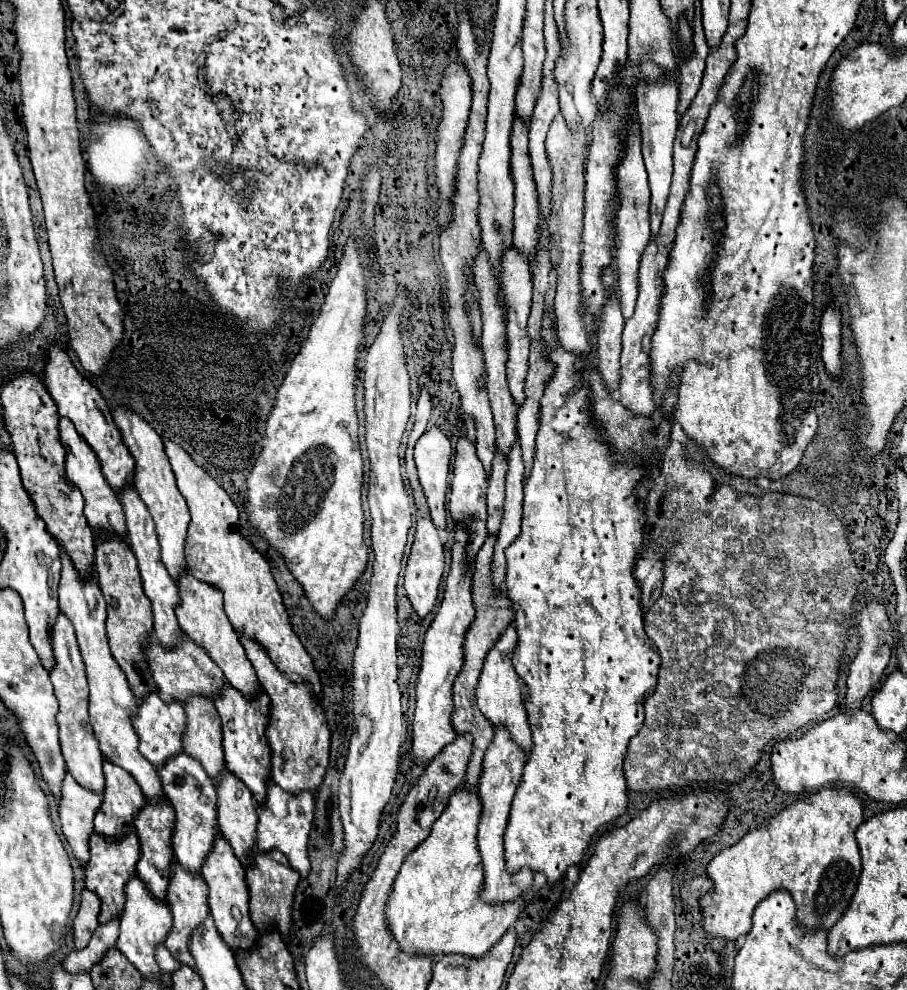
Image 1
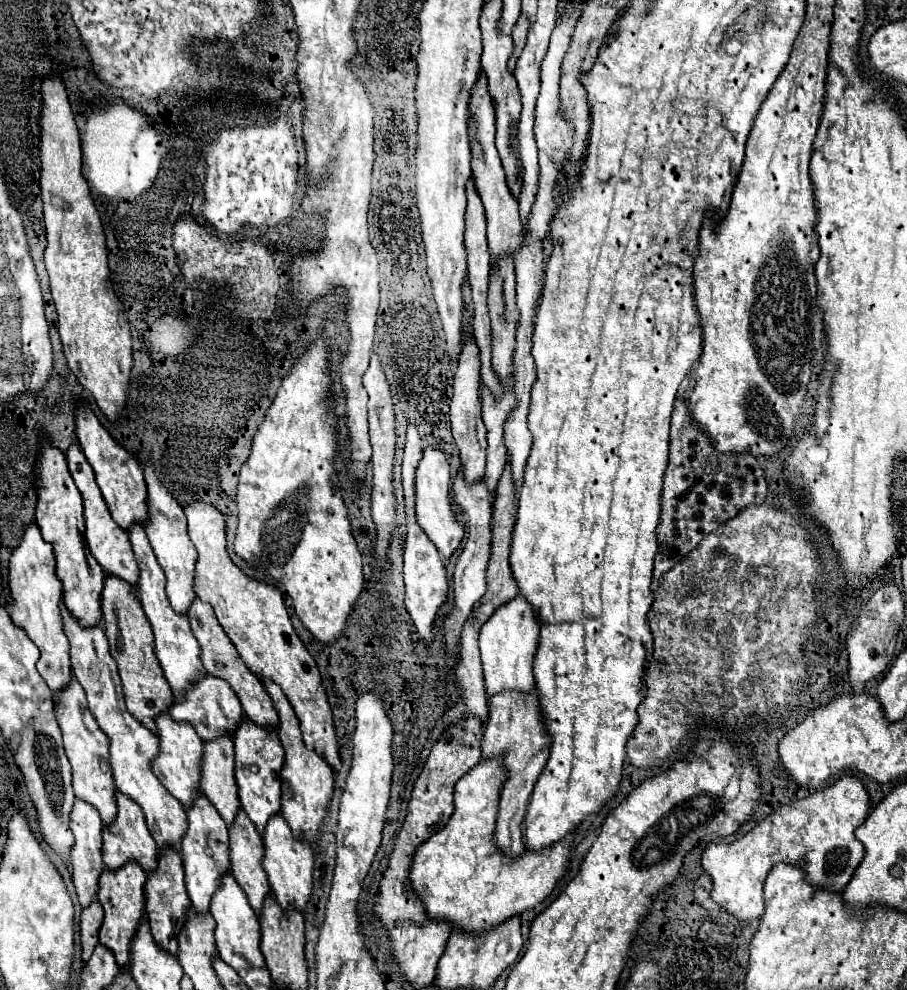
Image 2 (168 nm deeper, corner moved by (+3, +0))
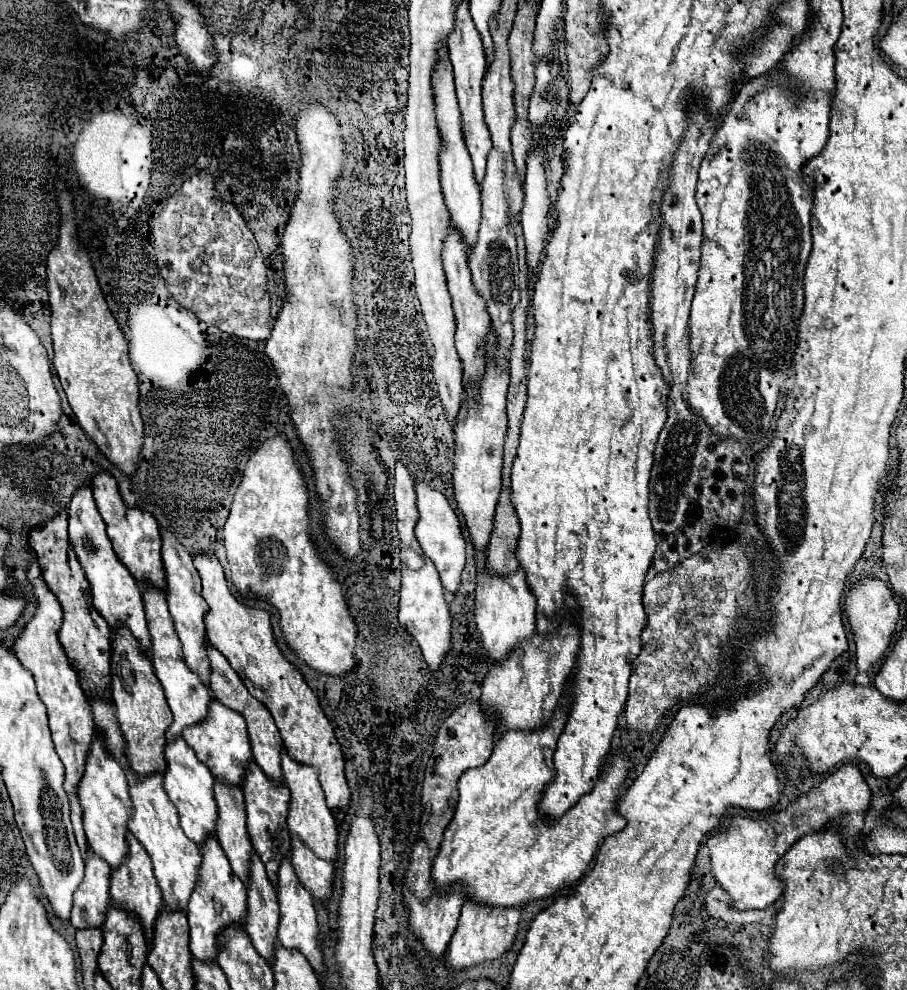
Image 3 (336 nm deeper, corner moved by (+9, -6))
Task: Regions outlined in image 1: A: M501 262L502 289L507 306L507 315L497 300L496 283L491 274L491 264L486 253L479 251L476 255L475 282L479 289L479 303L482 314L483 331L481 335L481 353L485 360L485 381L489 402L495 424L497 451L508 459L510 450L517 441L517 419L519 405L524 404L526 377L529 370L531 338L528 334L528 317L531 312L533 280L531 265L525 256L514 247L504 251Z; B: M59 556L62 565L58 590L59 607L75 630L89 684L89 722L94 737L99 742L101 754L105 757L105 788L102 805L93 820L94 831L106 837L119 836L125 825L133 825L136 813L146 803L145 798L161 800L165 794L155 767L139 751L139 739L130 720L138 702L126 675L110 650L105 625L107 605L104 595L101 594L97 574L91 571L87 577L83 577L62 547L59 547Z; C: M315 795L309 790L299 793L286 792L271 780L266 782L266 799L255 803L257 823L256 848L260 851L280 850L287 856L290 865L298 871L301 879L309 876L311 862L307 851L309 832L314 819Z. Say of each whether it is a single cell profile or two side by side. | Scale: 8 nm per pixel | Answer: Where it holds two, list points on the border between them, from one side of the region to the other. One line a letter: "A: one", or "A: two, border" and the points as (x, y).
A: two, border (505, 315), (506, 381), (511, 397), (519, 404)
B: two, border (105, 759), (107, 758), (125, 769), (135, 780), (145, 797)
C: one

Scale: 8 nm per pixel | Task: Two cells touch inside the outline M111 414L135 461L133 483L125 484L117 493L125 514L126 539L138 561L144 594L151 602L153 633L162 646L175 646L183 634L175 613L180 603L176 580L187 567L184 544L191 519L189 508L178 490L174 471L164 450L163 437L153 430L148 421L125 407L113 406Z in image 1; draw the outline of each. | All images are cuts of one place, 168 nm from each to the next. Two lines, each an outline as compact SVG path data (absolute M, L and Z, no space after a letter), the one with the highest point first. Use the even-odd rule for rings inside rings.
M113 406L111 414L114 423L120 430L122 441L134 458L133 483L155 522L162 562L166 565L166 569L168 569L172 578L177 580L181 571L187 567L184 544L191 517L186 500L178 490L168 456L166 456L163 437L157 434L156 430L153 430L148 421L125 407Z
M134 483L125 484L122 491L117 493L125 514L125 524L127 528L127 541L132 548L138 561L138 568L142 578L144 594L148 596L151 602L153 613L153 633L160 640L162 646L171 647L180 642L183 631L178 624L175 608L180 603L177 581L172 578L162 562L161 547L156 535L156 525L145 506L142 498L136 491Z

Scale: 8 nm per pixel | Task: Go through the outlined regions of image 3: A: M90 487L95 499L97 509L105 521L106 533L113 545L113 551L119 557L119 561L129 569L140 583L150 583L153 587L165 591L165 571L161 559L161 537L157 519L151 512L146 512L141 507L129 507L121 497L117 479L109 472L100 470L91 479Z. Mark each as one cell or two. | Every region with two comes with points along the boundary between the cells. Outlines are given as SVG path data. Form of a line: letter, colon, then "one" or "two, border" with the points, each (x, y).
A: one

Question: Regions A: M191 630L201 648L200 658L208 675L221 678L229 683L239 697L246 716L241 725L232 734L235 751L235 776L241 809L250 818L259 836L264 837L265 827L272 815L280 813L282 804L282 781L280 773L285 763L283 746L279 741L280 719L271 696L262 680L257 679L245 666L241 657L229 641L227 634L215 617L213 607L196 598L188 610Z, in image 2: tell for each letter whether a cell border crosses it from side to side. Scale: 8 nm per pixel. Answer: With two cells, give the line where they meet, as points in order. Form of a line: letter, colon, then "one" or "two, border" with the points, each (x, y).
A: two, border (246, 719), (248, 718), (258, 725), (277, 731)

